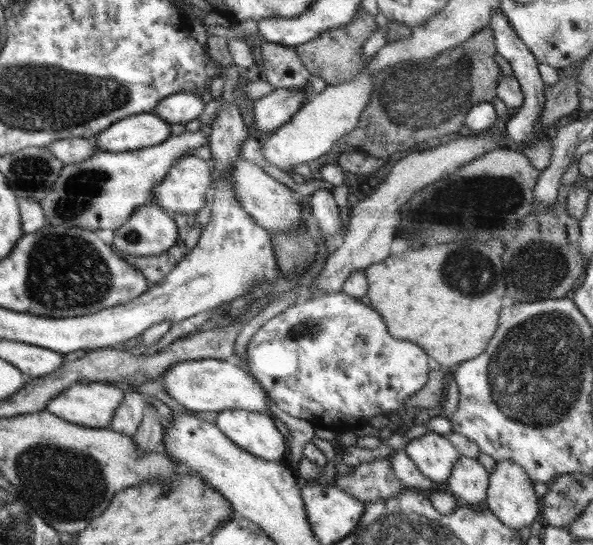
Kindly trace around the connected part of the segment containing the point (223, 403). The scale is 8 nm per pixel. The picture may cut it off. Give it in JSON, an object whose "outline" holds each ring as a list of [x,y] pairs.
{"outline":[[[205,358],[177,362],[160,378],[163,378],[165,392],[173,400],[195,412],[218,413],[222,410],[245,409],[266,414],[269,411],[268,392],[249,371],[229,364],[225,359]]]}

